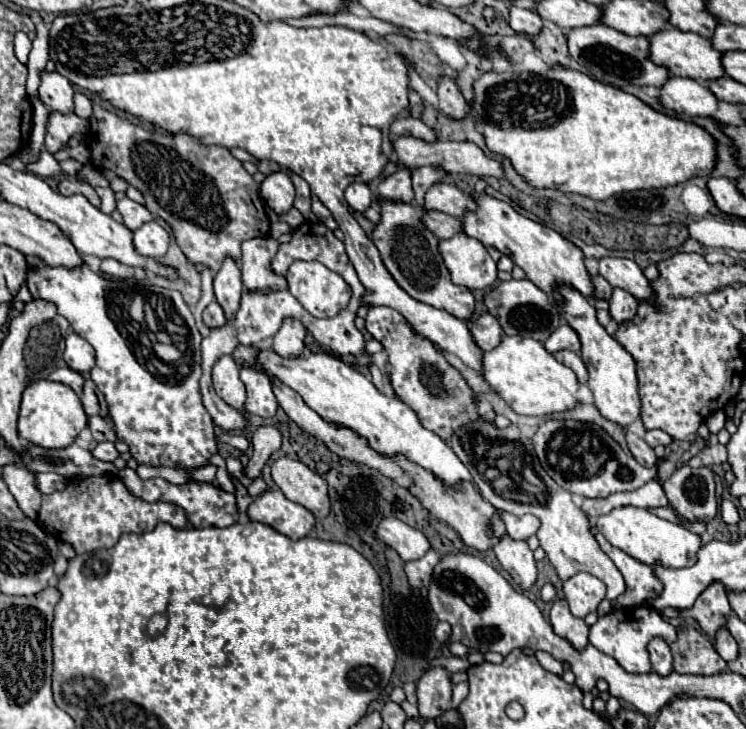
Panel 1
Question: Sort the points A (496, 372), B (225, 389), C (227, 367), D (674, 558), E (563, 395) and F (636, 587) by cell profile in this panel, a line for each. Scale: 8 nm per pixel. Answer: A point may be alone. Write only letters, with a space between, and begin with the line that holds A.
A E
B C
D
F

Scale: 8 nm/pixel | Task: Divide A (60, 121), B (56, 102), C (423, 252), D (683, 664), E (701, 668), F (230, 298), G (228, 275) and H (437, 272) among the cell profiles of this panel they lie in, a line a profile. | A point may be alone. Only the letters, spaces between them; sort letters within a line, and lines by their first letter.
A
B
C H
D E
F G

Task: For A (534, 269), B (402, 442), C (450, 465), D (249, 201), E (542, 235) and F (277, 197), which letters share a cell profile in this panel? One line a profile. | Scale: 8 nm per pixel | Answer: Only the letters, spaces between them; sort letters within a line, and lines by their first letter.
A E
B C
D
F

